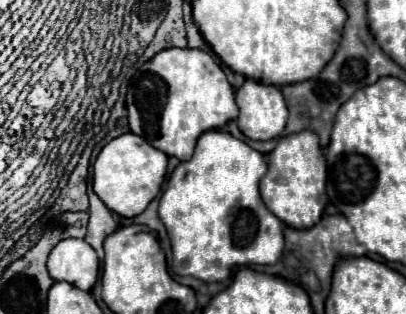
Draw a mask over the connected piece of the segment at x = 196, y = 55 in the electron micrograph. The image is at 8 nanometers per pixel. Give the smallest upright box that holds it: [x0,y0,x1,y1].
[127,49,239,161]

